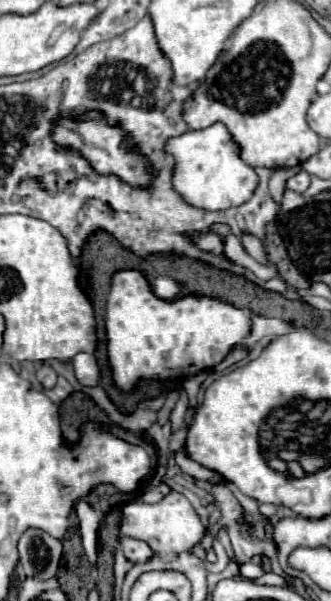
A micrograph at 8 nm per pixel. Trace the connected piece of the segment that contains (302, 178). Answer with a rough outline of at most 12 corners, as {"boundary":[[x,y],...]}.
{"boundary":[[300,170],[286,186],[304,192],[310,186],[310,174]]}

